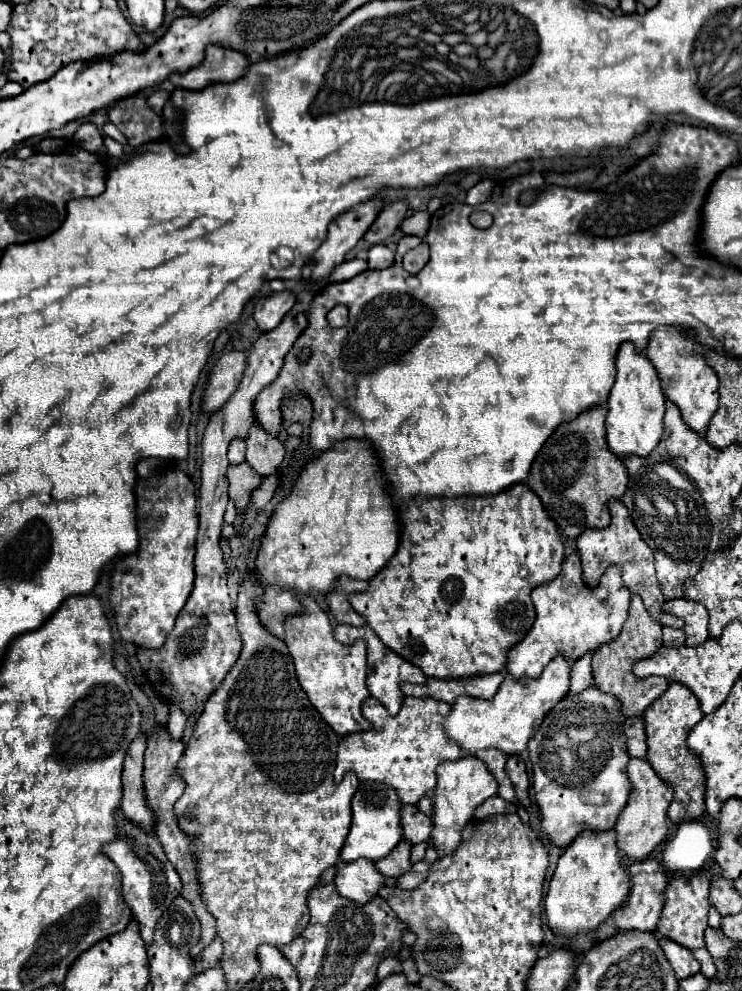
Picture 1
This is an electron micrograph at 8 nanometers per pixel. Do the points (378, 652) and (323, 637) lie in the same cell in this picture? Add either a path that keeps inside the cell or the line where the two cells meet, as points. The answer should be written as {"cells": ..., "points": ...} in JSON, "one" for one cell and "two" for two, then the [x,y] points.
{"cells":"two","points":[[334,628],[333,636],[341,644],[353,645],[357,640],[365,640],[368,654],[368,681],[366,683],[368,684],[367,690],[369,691]]}

